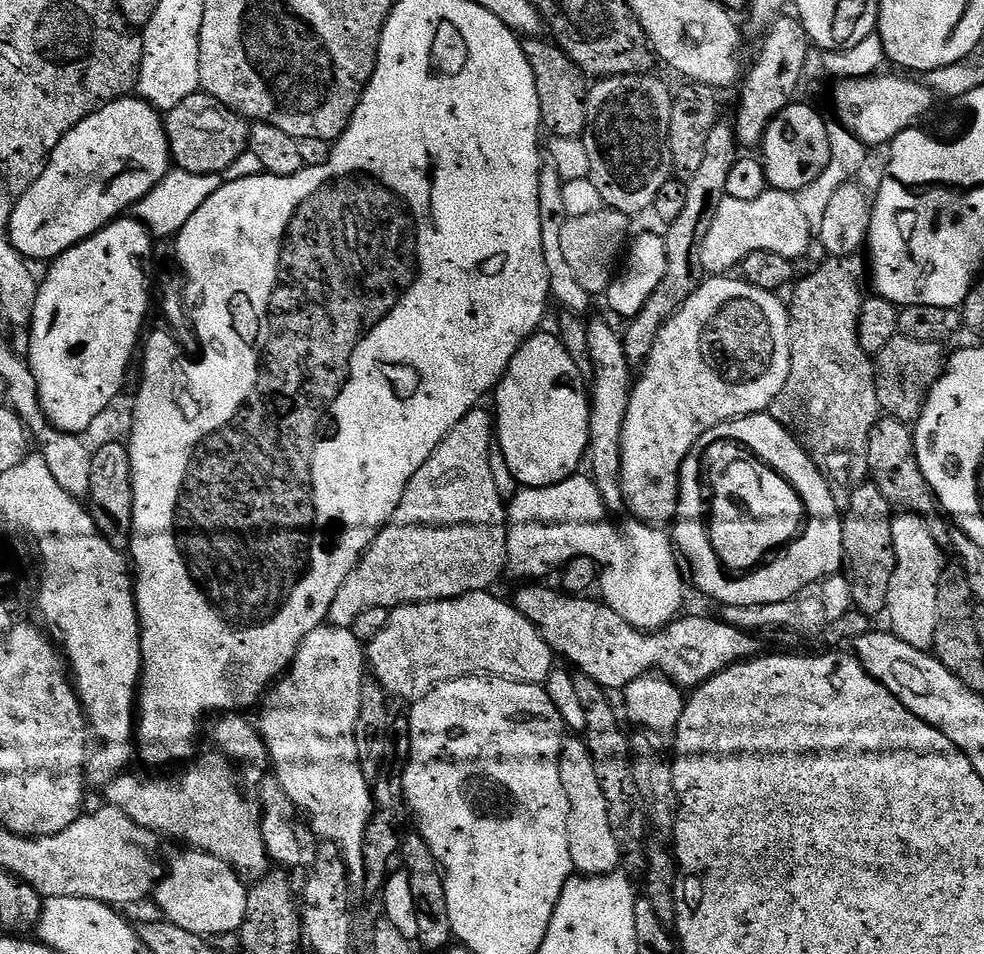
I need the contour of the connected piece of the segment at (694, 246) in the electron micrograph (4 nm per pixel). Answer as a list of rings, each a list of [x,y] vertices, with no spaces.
[[[717,122],[717,124],[714,126],[714,130],[710,130],[710,138],[706,138],[706,154],[702,158],[702,166],[698,169],[698,174],[694,174],[694,178],[692,180],[687,181],[688,186],[688,193],[686,194],[686,206],[682,210],[681,216],[674,221],[673,224],[667,225],[666,232],[666,239],[664,241],[665,244],[665,254],[668,261],[666,262],[666,274],[665,277],[662,278],[660,283],[658,284],[658,288],[654,290],[652,294],[650,294],[650,298],[646,299],[645,305],[642,306],[641,309],[638,310],[638,314],[633,317],[632,319],[629,319],[627,321],[626,326],[628,326],[628,329],[623,329],[622,332],[622,339],[624,341],[624,353],[626,354],[626,358],[628,359],[629,365],[632,366],[640,366],[643,365],[644,361],[648,359],[648,355],[650,354],[650,350],[654,350],[654,342],[658,338],[658,334],[662,330],[662,326],[666,326],[666,322],[670,322],[670,318],[672,315],[679,310],[679,308],[682,307],[685,302],[695,294],[697,288],[700,287],[702,283],[702,269],[700,267],[700,247],[702,246],[702,238],[706,238],[706,230],[710,230],[710,222],[714,222],[714,214],[718,210],[718,206],[720,203],[723,202],[724,197],[726,196],[726,178],[728,175],[730,175],[730,166],[734,166],[734,162],[738,158],[738,141],[736,138],[736,129],[733,127],[731,123],[724,124],[724,122]]]

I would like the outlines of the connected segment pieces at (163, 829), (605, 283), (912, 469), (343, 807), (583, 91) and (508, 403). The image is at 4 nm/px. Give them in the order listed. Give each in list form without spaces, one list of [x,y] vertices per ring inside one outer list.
[[[211,751],[205,756],[197,755],[185,767],[189,767],[185,772],[177,774],[176,780],[171,780],[168,776],[162,777],[161,780],[151,780],[148,776],[128,776],[129,774],[117,776],[103,789],[104,796],[108,799],[105,800],[107,807],[122,810],[122,814],[126,814],[135,824],[147,829],[148,832],[174,836],[178,840],[185,840],[188,843],[185,845],[193,849],[207,852],[214,858],[222,858],[222,862],[226,862],[235,872],[240,873],[245,881],[261,880],[270,871],[270,861],[257,813],[252,813],[247,798],[240,793],[242,784],[233,761],[219,751]]]
[[[605,206],[594,214],[582,214],[582,218],[570,216],[566,226],[562,226],[562,255],[570,265],[574,278],[578,278],[582,290],[593,294],[607,292],[621,267],[630,240],[628,224],[628,215]]]
[[[881,415],[874,430],[870,430],[868,471],[871,483],[876,484],[878,490],[882,490],[882,494],[888,499],[889,504],[900,510],[911,510],[917,516],[924,517],[934,534],[934,542],[938,542],[941,546],[949,543],[949,521],[938,511],[937,498],[932,493],[932,487],[926,482],[926,478],[918,466],[916,438],[909,425],[893,416]]]
[[[321,626],[312,631],[300,644],[292,667],[268,689],[259,705],[260,736],[268,748],[268,759],[276,781],[301,813],[308,815],[308,824],[321,841],[337,844],[344,865],[348,868],[348,882],[352,886],[364,883],[364,839],[374,811],[370,781],[362,774],[358,762],[358,710],[366,683],[366,648],[354,638],[351,627]]]
[[[532,38],[524,44],[524,53],[530,62],[530,70],[534,70],[534,78],[538,86],[538,106],[540,107],[540,123],[553,137],[566,139],[583,137],[584,127],[588,124],[588,90],[589,77],[570,59],[555,43],[543,44],[543,39]]]
[[[545,330],[537,331],[514,354],[506,374],[494,389],[494,436],[506,454],[506,466],[514,474],[517,485],[526,488],[549,488],[568,477],[577,475],[576,468],[586,460],[588,450],[588,409],[589,397],[586,395],[585,381],[574,366],[574,358],[560,341],[559,335],[552,336]]]

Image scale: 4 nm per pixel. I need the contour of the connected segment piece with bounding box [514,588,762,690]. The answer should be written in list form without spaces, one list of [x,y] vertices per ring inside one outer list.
[[[520,588],[514,597],[514,603],[520,613],[542,634],[542,638],[552,648],[557,657],[565,656],[576,667],[577,673],[594,678],[605,690],[623,690],[630,682],[649,674],[659,674],[672,681],[681,690],[695,690],[710,678],[717,676],[732,664],[740,664],[761,655],[759,635],[743,632],[741,628],[730,626],[723,618],[711,620],[708,616],[687,616],[667,624],[665,628],[643,632],[630,626],[622,614],[618,614],[610,605],[599,599],[586,600],[583,595],[569,595],[556,588]]]

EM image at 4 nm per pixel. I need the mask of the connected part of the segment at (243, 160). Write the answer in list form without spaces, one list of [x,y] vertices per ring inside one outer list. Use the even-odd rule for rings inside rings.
[[[249,150],[239,156],[221,175],[198,175],[190,174],[189,171],[182,171],[177,168],[169,169],[169,172],[146,196],[134,206],[135,217],[145,224],[149,233],[156,239],[171,239],[179,235],[181,229],[184,228],[186,222],[190,220],[198,212],[198,208],[202,203],[206,202],[210,195],[217,192],[222,184],[230,181],[240,181],[242,178],[259,176],[264,172],[262,162],[259,157]]]

